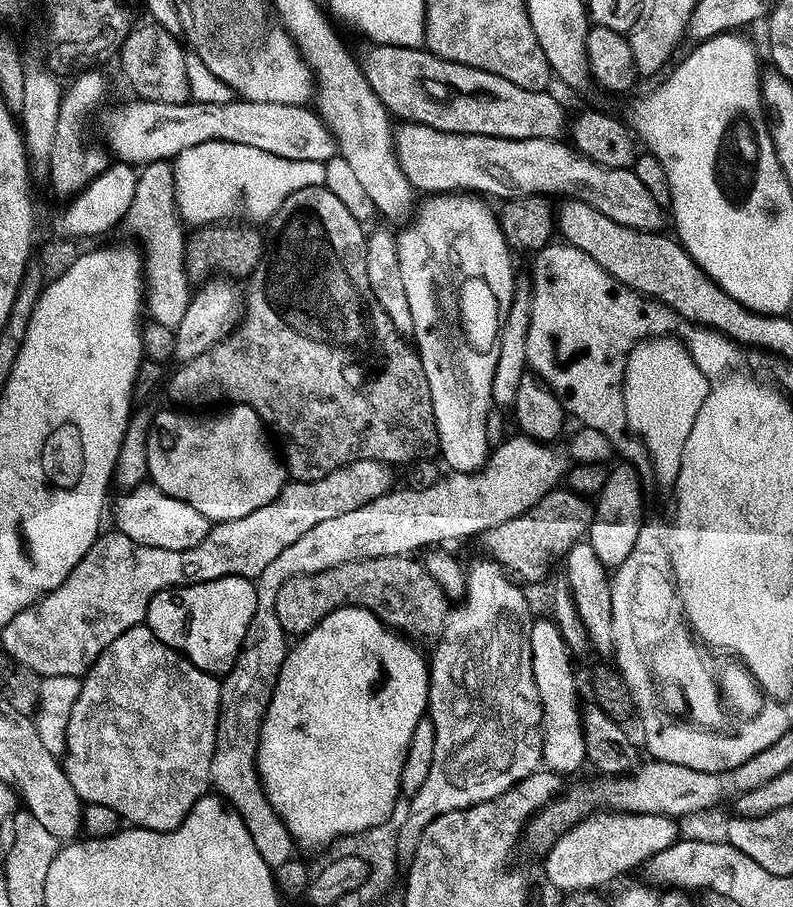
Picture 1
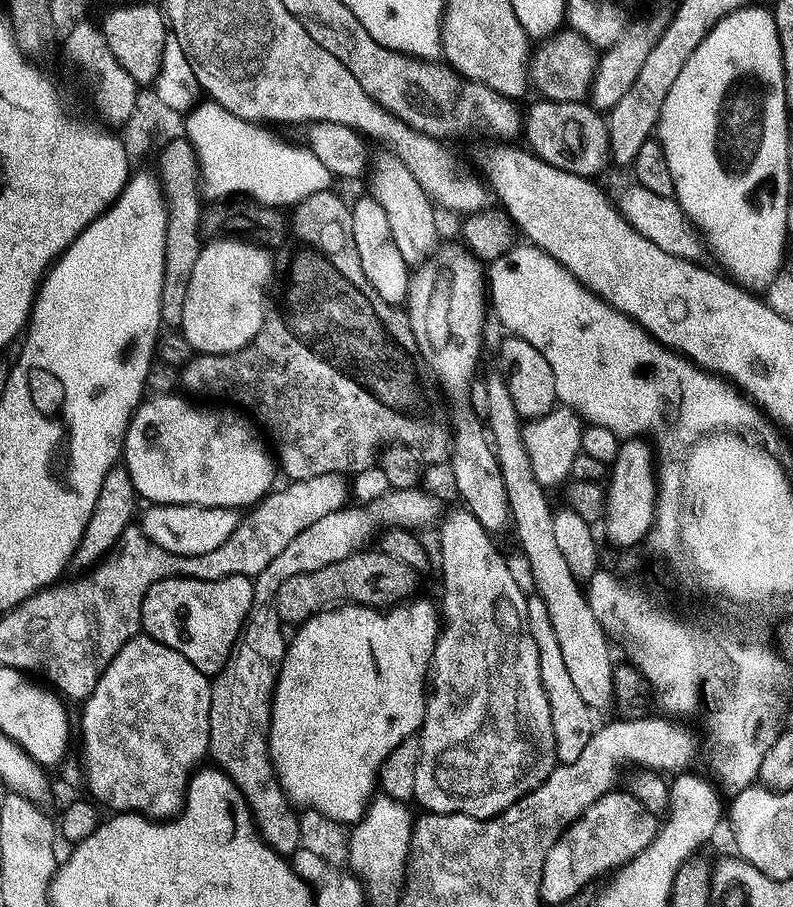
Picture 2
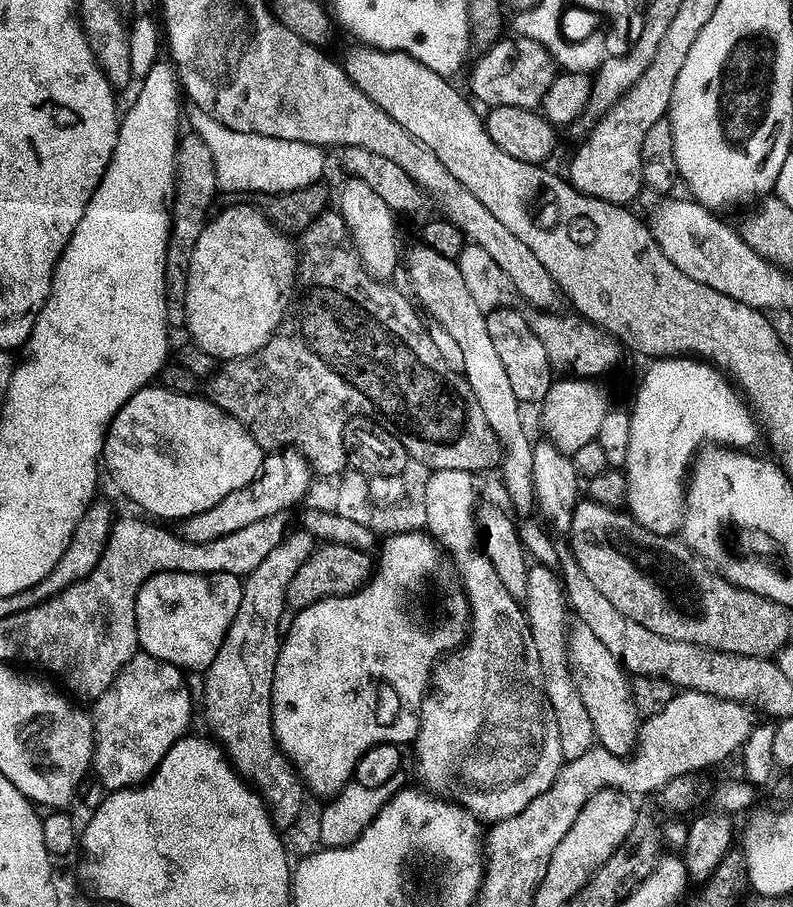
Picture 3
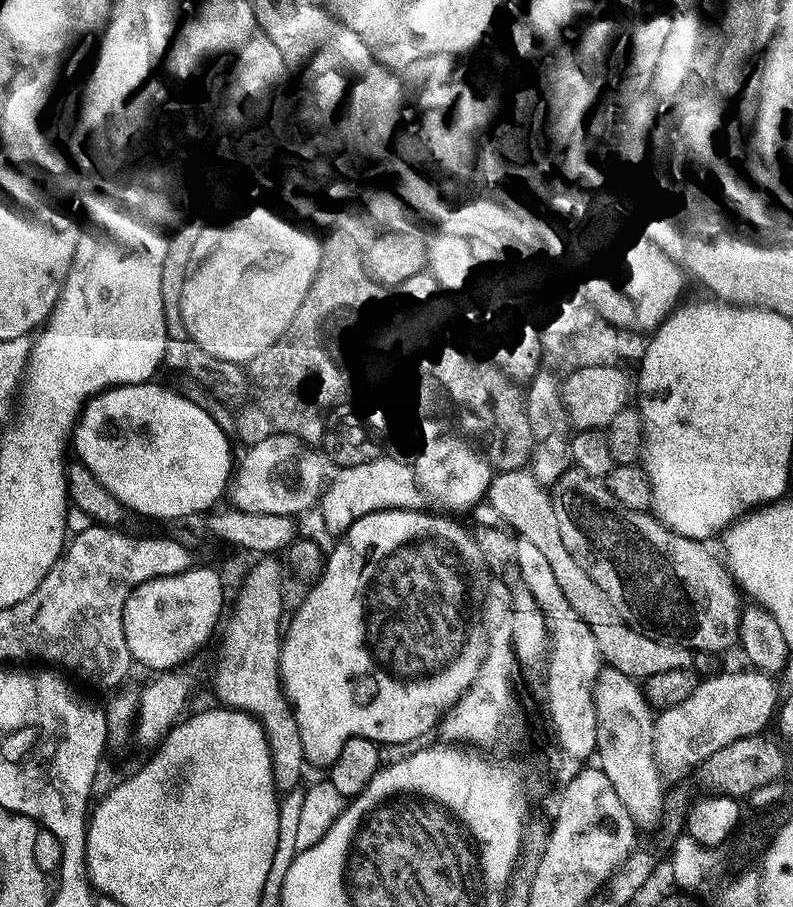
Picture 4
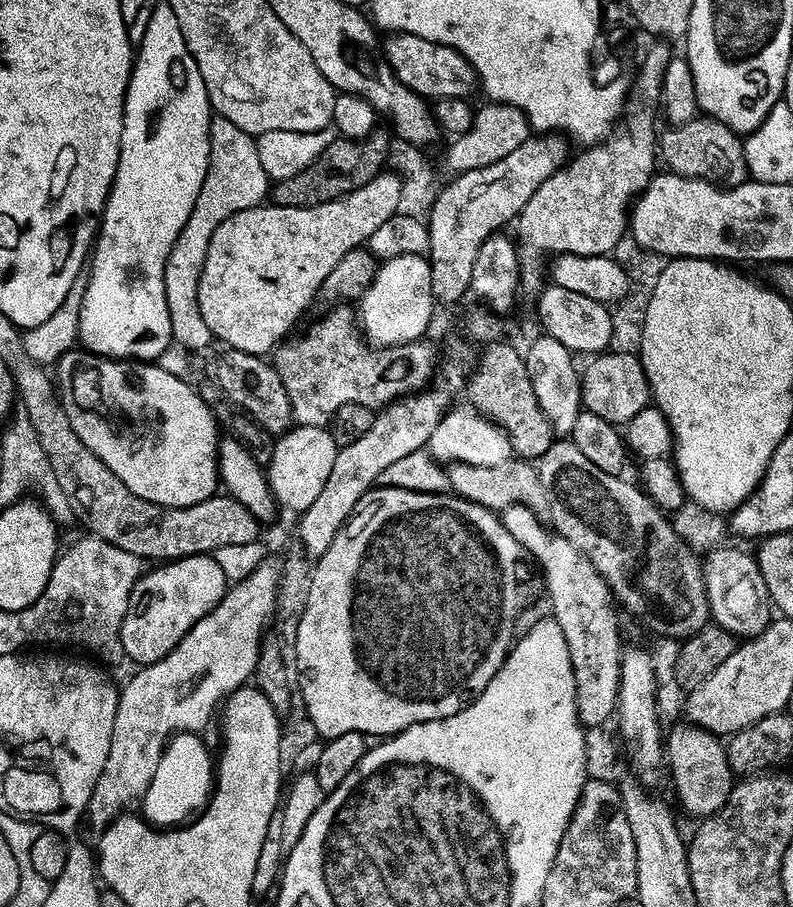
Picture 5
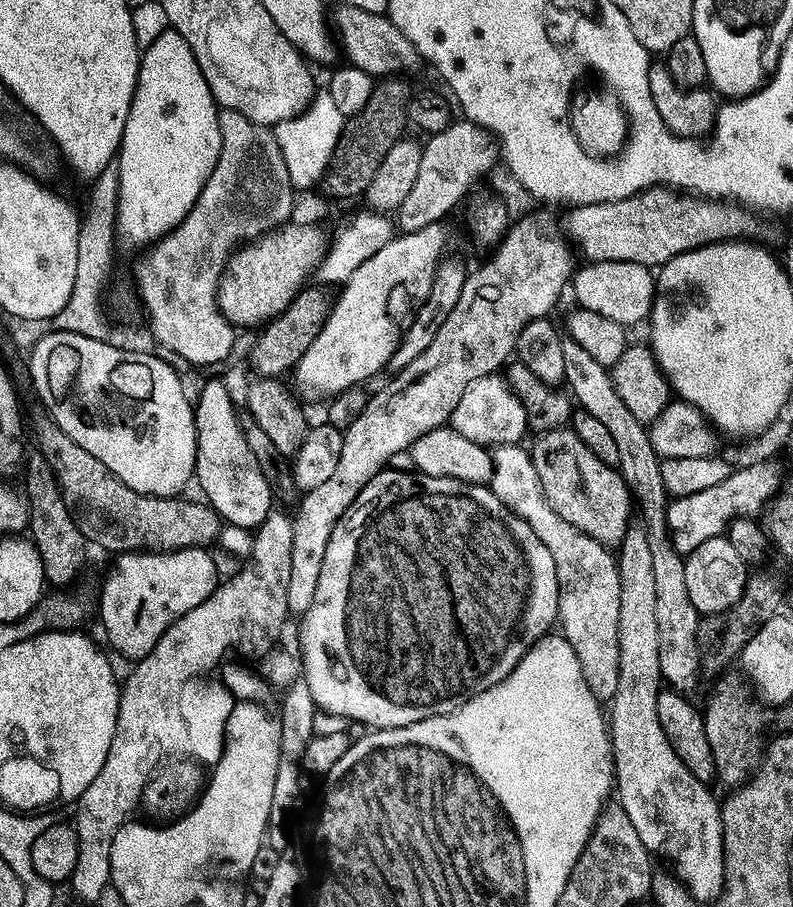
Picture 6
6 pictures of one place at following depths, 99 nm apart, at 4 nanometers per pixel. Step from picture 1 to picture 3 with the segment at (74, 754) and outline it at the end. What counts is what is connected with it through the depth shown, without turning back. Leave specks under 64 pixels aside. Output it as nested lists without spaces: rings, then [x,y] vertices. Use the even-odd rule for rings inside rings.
[[[137,651],[135,656],[130,658],[130,662],[126,662],[126,666],[122,666],[122,670],[114,678],[114,682],[100,697],[91,705],[90,715],[92,717],[92,763],[95,779],[104,786],[105,789],[115,790],[117,788],[130,788],[140,786],[147,781],[148,777],[155,772],[156,768],[162,762],[162,758],[170,750],[170,746],[174,746],[174,742],[178,742],[189,731],[188,723],[192,720],[192,692],[188,689],[188,684],[184,681],[185,673],[181,669],[176,668],[170,662],[162,662],[158,658],[154,658],[150,654]]]

